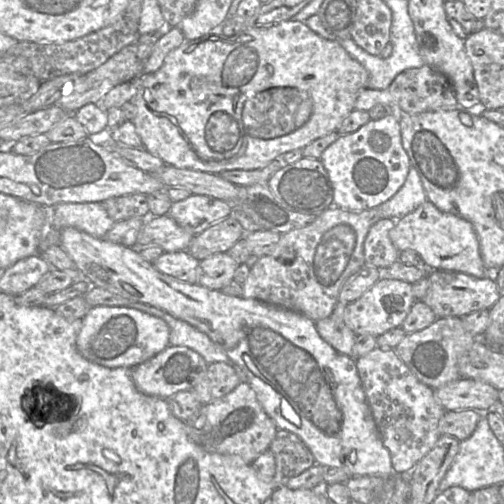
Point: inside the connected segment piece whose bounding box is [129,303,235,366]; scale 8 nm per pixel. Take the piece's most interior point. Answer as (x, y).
(182, 333)

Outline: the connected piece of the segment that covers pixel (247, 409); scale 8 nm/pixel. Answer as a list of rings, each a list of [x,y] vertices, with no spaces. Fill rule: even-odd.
[[[240,383],[233,391],[201,409],[185,421],[189,438],[209,453],[237,456],[251,464],[269,449],[278,428],[260,405],[248,383]]]

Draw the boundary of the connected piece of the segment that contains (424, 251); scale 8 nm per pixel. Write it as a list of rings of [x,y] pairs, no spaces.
[[[428,200],[411,213],[396,220],[395,226],[389,231],[389,238],[399,252],[404,250],[417,252],[431,270],[460,272],[476,278],[486,278],[491,275],[491,272],[494,272],[489,271],[483,263],[478,237],[472,224],[457,215],[440,211]]]

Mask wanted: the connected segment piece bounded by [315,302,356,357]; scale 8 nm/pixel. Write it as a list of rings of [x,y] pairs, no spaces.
[[[338,302],[332,314],[315,322],[320,337],[341,354],[353,357],[356,335],[344,321],[347,305]]]

